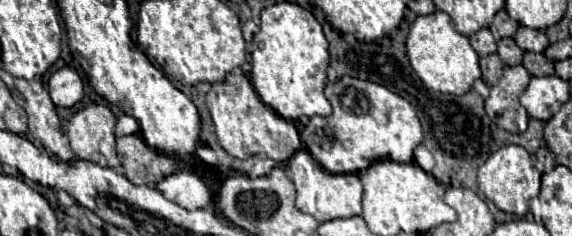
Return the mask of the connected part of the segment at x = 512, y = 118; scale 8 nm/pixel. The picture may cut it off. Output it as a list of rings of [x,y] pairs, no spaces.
[[[507,66],[499,84],[491,88],[491,96],[485,100],[487,116],[503,130],[521,134],[527,130],[529,116],[519,104],[519,96],[531,82],[531,74],[519,66]]]

